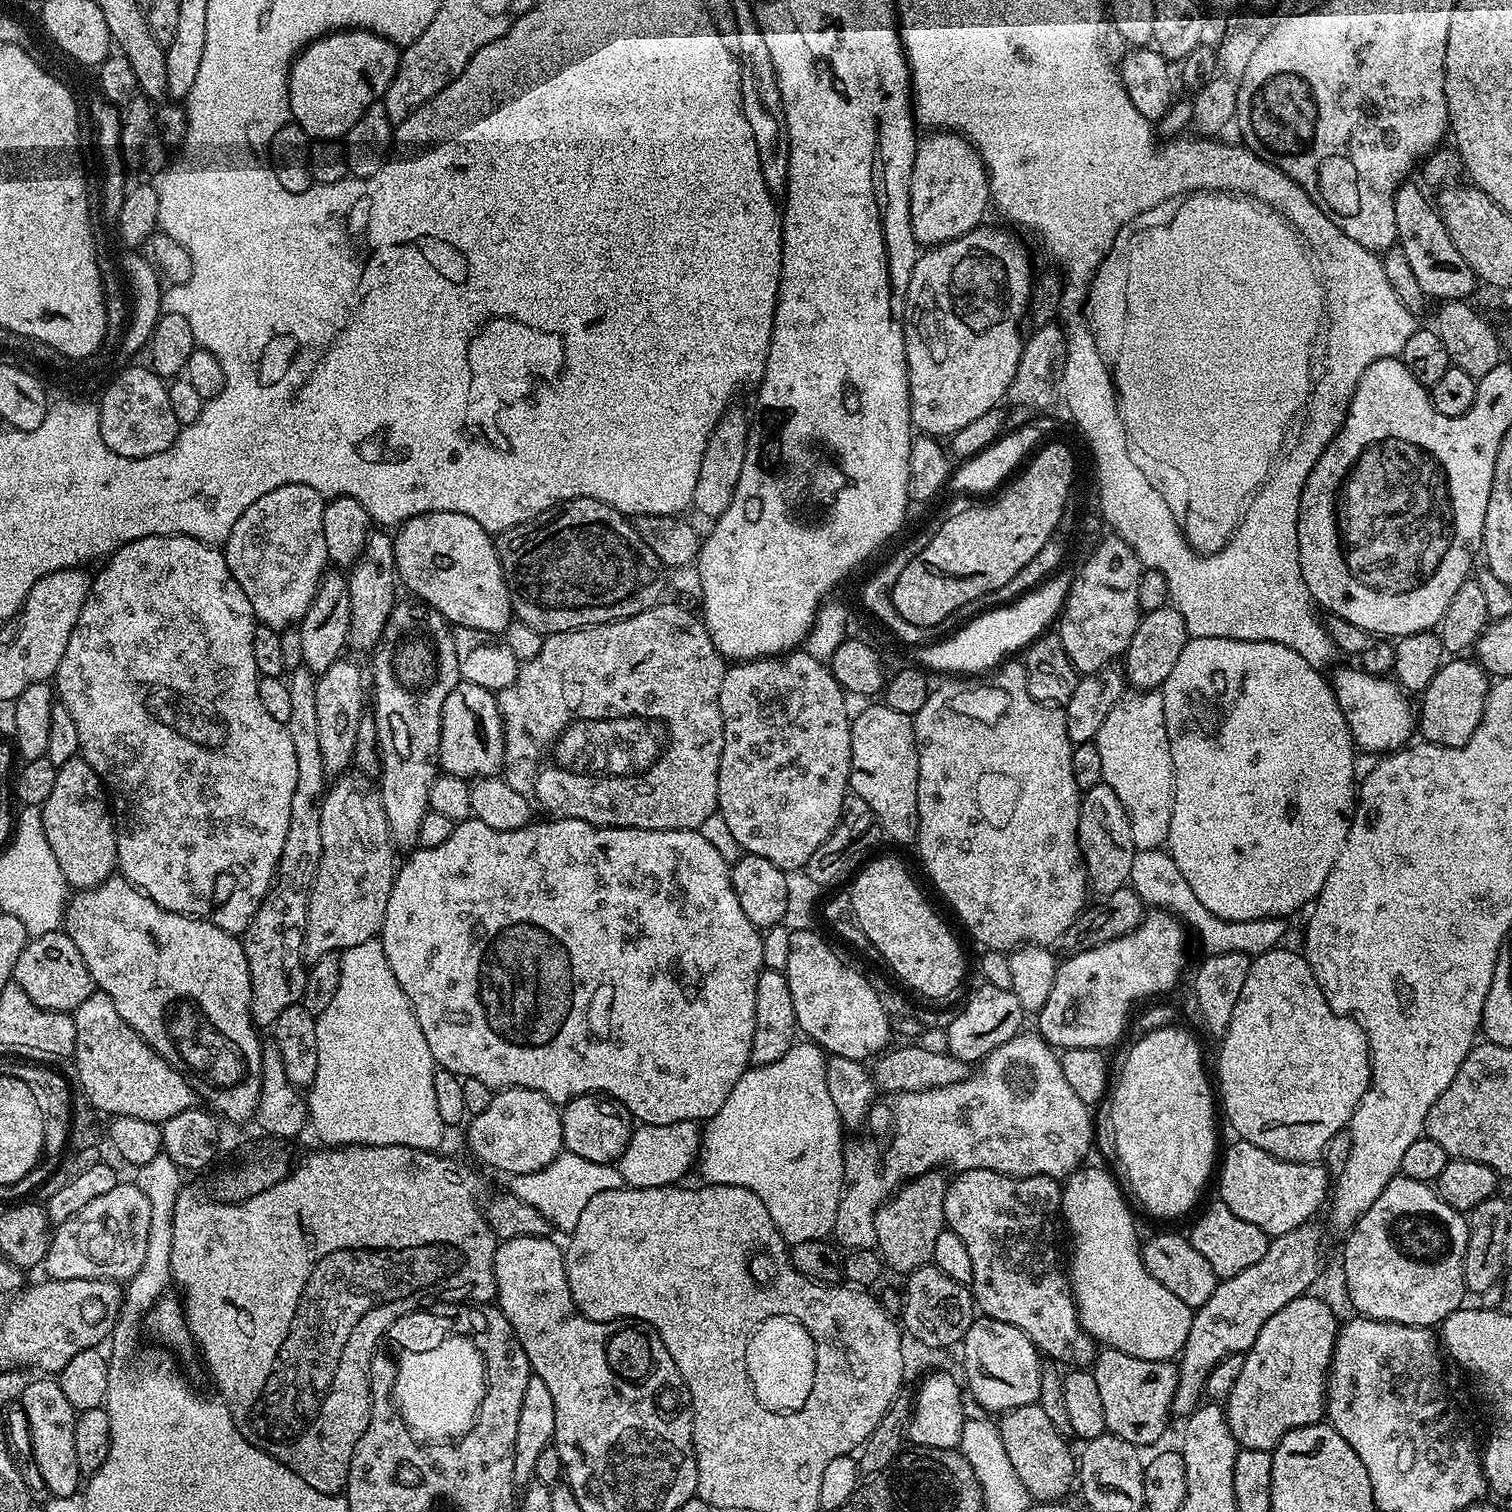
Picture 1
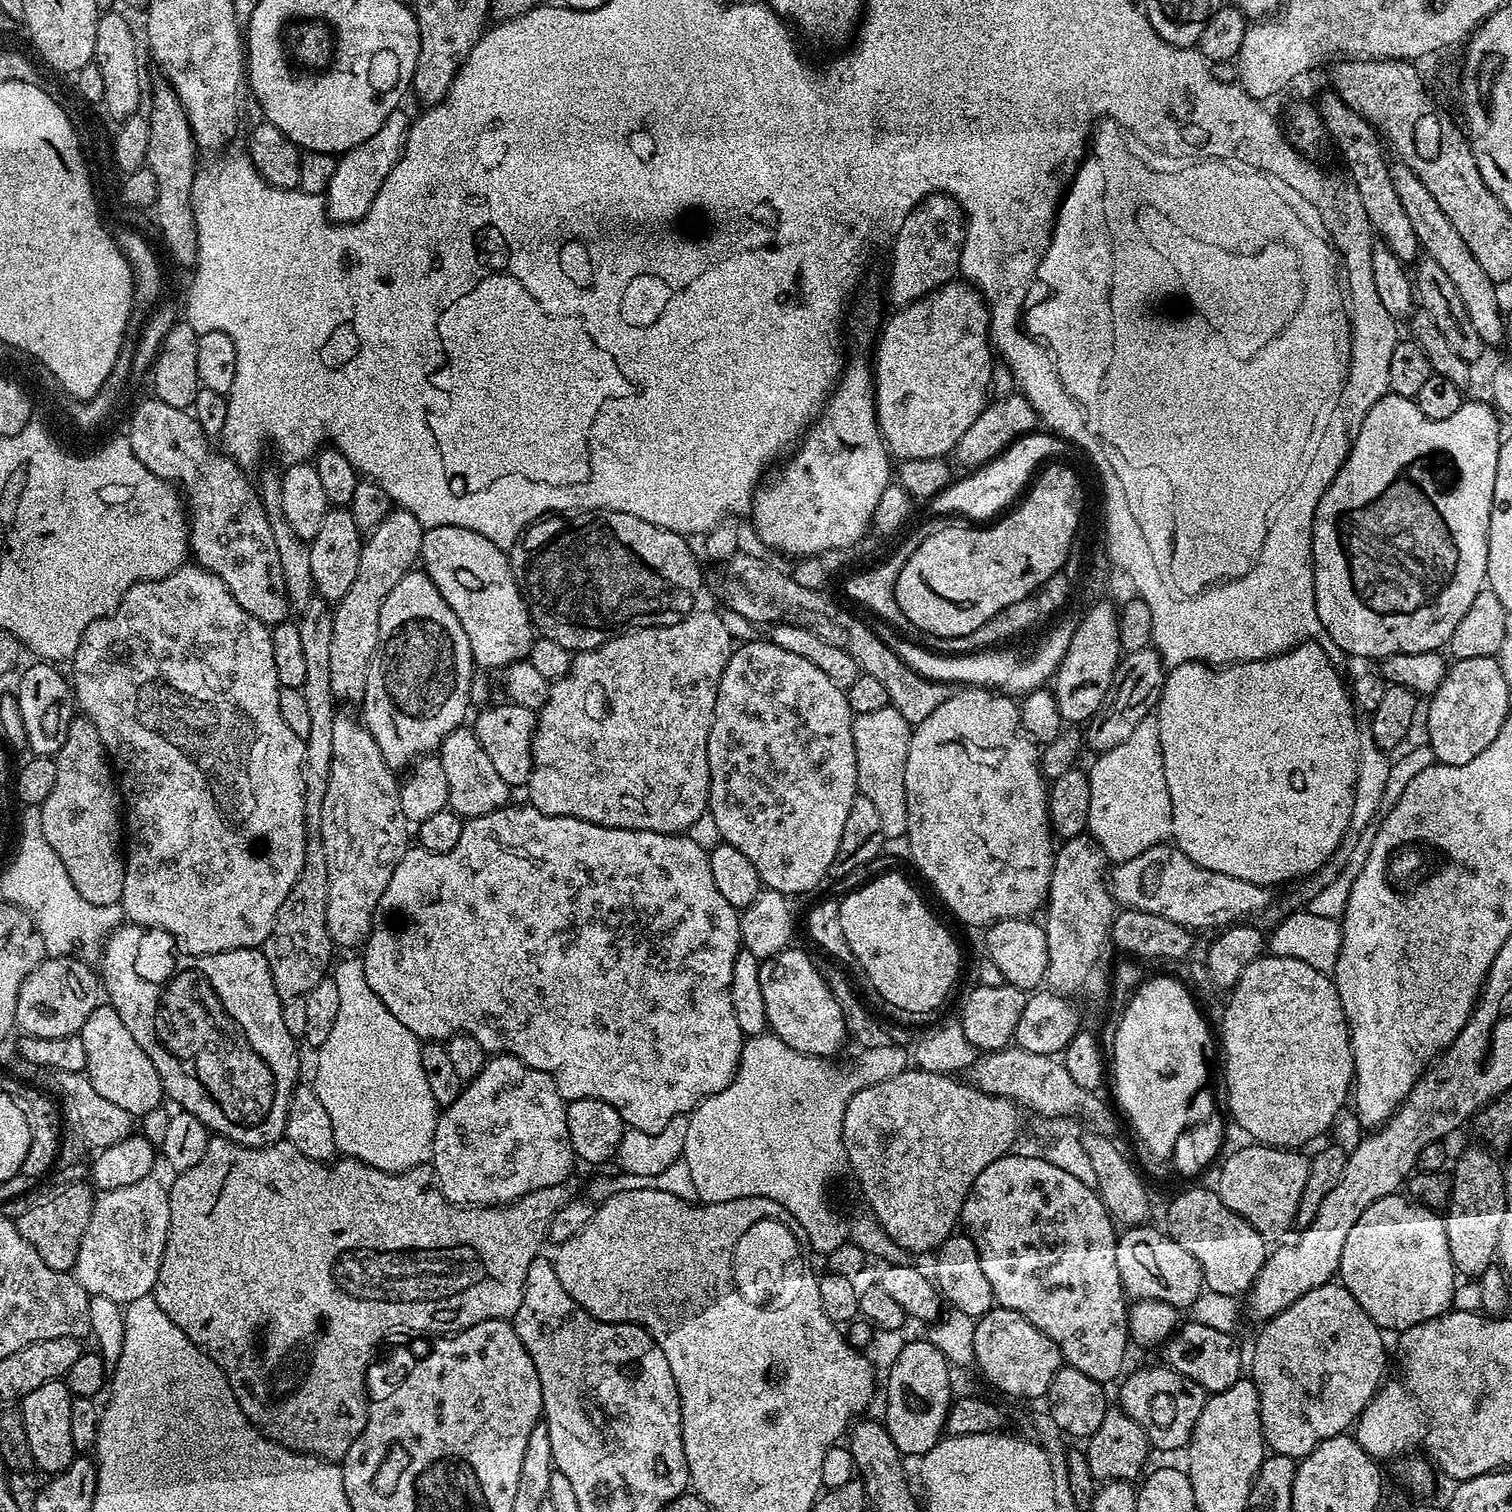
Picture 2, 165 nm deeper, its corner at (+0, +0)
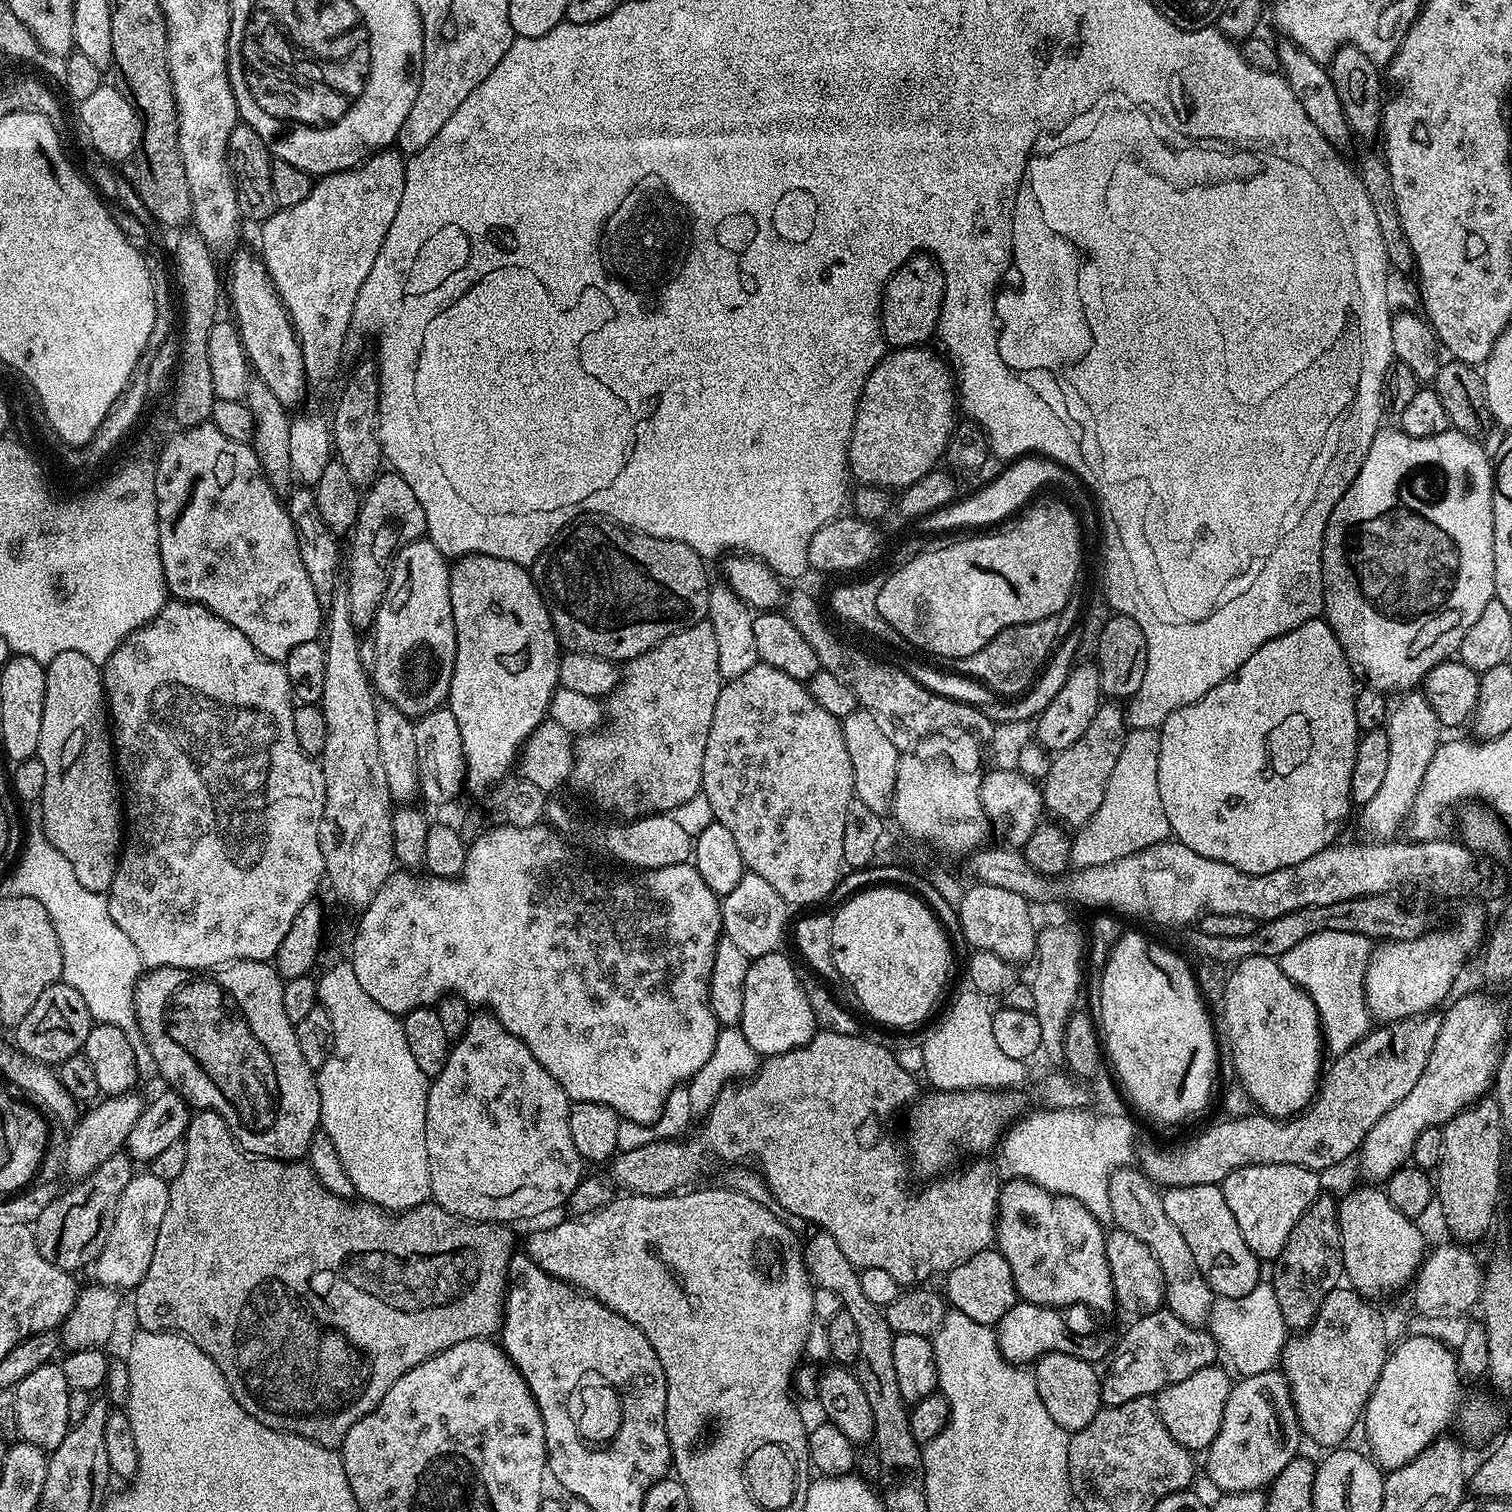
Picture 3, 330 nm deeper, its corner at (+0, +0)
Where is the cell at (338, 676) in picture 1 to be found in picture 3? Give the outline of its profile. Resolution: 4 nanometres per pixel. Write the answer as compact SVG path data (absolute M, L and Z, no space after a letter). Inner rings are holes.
M394 470L381 471L376 481L363 493L360 512L356 515L356 527L350 533L352 554L346 558L346 587L350 598L350 614L357 629L371 625L388 593L392 577L392 561L410 542L421 539L427 533L426 514L422 502L410 490L406 478Z

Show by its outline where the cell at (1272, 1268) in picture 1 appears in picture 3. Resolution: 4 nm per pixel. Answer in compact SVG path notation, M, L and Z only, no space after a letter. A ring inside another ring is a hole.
M1472 992L1469 996L1460 996L1456 1001L1451 1001L1452 1006L1448 1013L1443 1013L1438 1038L1434 1041L1434 1048L1430 1052L1429 1061L1422 1072L1421 1078L1410 1089L1410 1094L1402 1098L1397 1105L1386 1111L1382 1118L1370 1127L1365 1140L1358 1151L1359 1175L1368 1182L1384 1182L1393 1176L1399 1168L1405 1167L1411 1161L1414 1141L1422 1130L1438 1128L1453 1120L1463 1108L1475 1104L1485 1095L1484 1092L1493 1087L1496 1079L1496 1067L1500 1061L1500 1049L1504 1047L1506 1029L1504 1029L1504 1016L1500 1008L1488 996L1480 992Z

